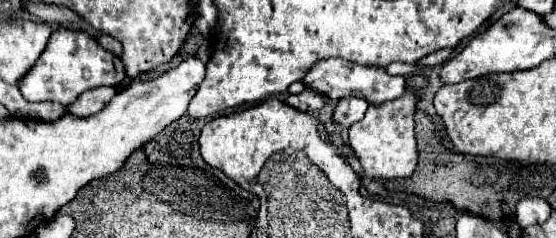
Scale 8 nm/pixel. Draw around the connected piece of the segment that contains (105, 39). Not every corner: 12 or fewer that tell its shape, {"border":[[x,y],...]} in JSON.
{"border":[[101,34],[99,44],[105,50],[123,54],[121,42],[111,36]]}

